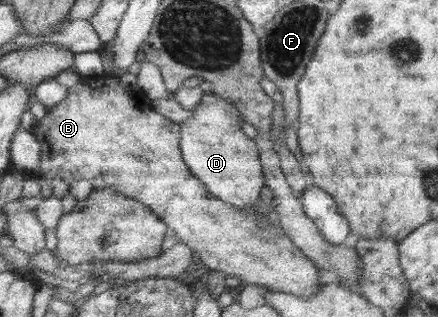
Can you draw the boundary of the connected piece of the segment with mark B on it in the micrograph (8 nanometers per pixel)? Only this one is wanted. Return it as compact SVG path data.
M105 74L95 78L82 76L76 85L67 88L67 96L64 98L64 101L56 104L51 109L47 108L46 115L40 119L40 123L36 123L36 127L34 127L32 133L37 141L40 142L40 144L44 144L46 148L46 153L42 151L42 153L40 153L40 161L38 161L38 164L40 164L38 165L40 174L44 174L44 178L50 183L54 182L54 180L63 180L70 186L73 182L78 182L78 180L88 180L88 182L92 184L93 189L114 188L116 192L120 192L120 194L123 194L128 198L139 200L142 204L148 206L156 216L159 216L167 224L168 228L174 230L177 242L184 243L194 252L198 252L200 258L198 259L197 264L203 265L208 269L222 271L226 273L226 276L228 274L237 276L242 284L258 285L264 287L268 291L285 292L299 297L312 297L312 295L320 289L320 285L324 285L320 282L320 268L316 268L316 264L314 264L310 258L304 256L299 248L294 246L294 243L284 235L283 229L280 228L279 225L262 228L257 222L256 210L250 210L250 208L248 208L248 210L240 210L240 208L234 208L232 204L228 204L228 202L225 203L212 196L212 194L204 188L204 184L200 184L200 180L188 170L188 166L186 166L184 160L182 160L182 154L180 148L178 148L178 146L180 146L180 136L178 136L178 134L180 134L179 124L174 123L172 120L154 110L148 110L146 104L141 106L140 100L138 100L138 96L136 96L136 92L133 92L130 86L122 83L122 90L118 91L111 89L105 85L105 76Z

